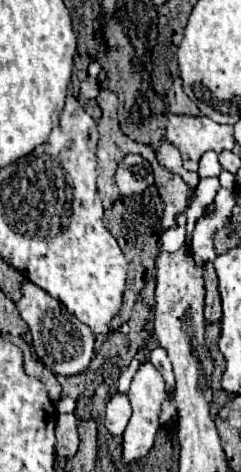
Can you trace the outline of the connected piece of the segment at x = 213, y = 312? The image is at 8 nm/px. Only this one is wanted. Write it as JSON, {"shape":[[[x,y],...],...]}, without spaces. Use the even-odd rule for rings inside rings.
{"shape":[[[212,262],[204,266],[204,282],[206,282],[206,308],[204,308],[204,322],[214,324],[222,318],[220,308],[220,294],[218,294],[218,276],[214,272]]]}

